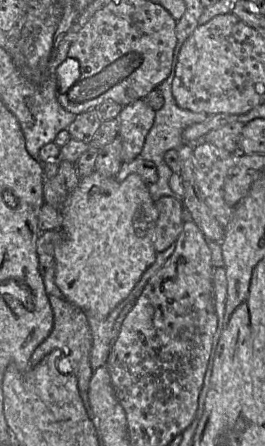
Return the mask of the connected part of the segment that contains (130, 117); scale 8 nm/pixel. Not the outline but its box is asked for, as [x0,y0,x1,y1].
[118,99,155,163]

